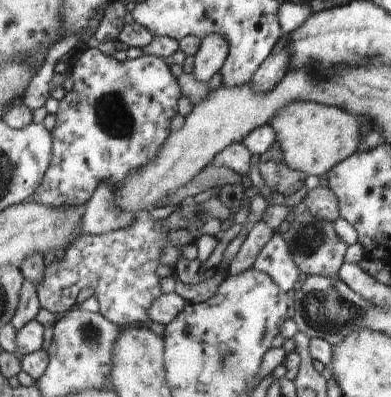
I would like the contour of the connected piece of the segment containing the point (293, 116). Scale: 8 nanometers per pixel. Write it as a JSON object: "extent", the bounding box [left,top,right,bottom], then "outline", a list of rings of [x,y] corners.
{"extent":[269,100,367,176],"outline":[[[303,100],[283,106],[273,116],[269,126],[275,130],[276,142],[279,142],[284,154],[285,164],[290,166],[291,170],[300,170],[305,174],[317,176],[329,173],[329,170],[341,161],[357,153],[361,136],[367,128],[366,122],[349,114],[345,109]]]}

